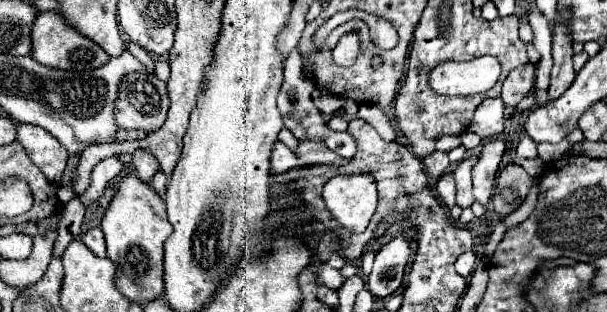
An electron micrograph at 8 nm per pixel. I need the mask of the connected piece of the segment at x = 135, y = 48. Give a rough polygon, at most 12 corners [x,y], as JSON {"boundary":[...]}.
{"boundary":[[129,41],[129,53],[147,67],[149,73],[155,69],[151,59],[143,47]]}

